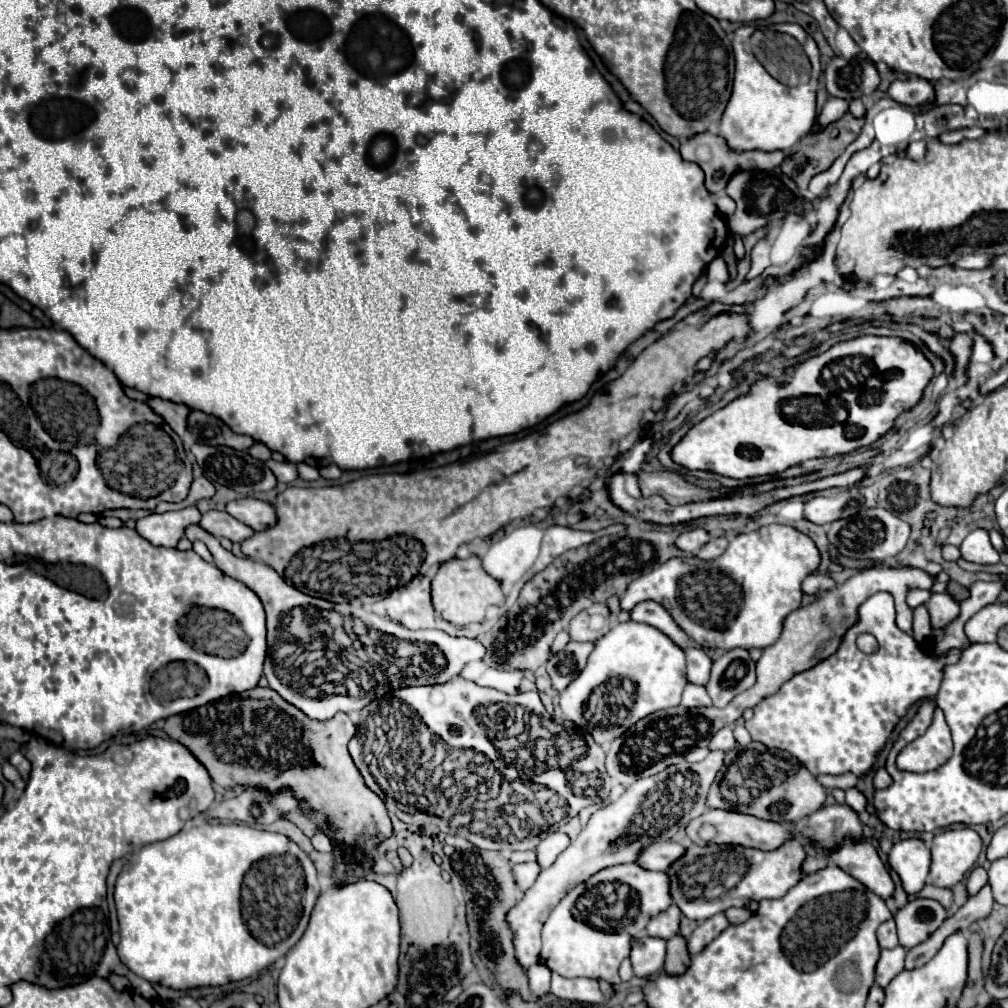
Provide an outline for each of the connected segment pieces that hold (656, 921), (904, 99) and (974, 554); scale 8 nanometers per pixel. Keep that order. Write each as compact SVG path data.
M671 904L665 912L659 912L657 916L653 916L649 920L647 934L655 936L655 938L669 940L673 934L677 934L679 920L681 920L681 910L677 908L677 904Z
M923 78L895 80L887 92L895 102L905 106L923 106L935 102L935 88Z
M975 530L963 540L963 558L975 564L997 564L999 552L989 542L989 534L985 530Z

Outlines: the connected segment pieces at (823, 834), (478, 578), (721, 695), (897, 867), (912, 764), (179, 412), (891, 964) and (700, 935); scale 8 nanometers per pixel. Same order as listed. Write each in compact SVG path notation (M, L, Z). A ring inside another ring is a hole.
M847 804L823 806L817 812L813 812L809 816L809 822L801 830L801 834L803 834L805 842L807 844L813 842L819 852L807 856L807 860L803 864L803 872L813 874L813 872L825 868L827 866L827 860L823 860L825 850L831 850L835 844L839 844L839 840L843 840L843 836L861 838L861 830L863 830L863 824L859 820L857 812Z
M469 556L467 560L447 560L441 564L439 572L435 574L431 582L431 604L433 608L451 624L471 624L471 622L481 622L485 618L487 608L491 606L501 606L505 600L501 586L495 578L491 578L477 556Z
M735 648L713 662L711 678L705 688L713 700L713 706L725 708L737 694L749 690L755 680L755 662L751 660L749 652Z
M909 838L897 842L889 852L889 866L899 874L903 890L917 894L925 886L931 864L931 852L923 840Z
M937 708L927 732L921 738L913 740L897 756L897 766L901 770L909 770L909 772L927 772L927 770L939 768L943 762L947 762L951 754L953 754L951 730L945 722L943 712Z
M149 398L147 406L155 414L159 414L173 428L173 432L177 432L179 436L185 432L185 416L189 414L189 408L185 404L175 404L161 398Z
M895 946L891 950L881 950L881 958L879 958L877 970L875 970L875 982L881 988L885 988L903 970L905 954L907 954L907 950L903 946Z
M717 914L717 916L711 916L709 920L701 922L695 932L687 938L687 950L691 954L699 954L711 940L715 940L725 928L729 926L729 920L725 918L725 914Z

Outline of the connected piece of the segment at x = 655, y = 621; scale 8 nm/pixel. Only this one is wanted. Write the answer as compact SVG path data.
M641 602L641 604L637 604L631 610L631 620L651 624L651 626L659 628L663 634L667 634L681 648L685 648L685 644L687 644L685 632L681 632L681 628L677 628L677 624L669 616L669 612L665 612L665 608L661 608L661 604L657 604L657 602Z

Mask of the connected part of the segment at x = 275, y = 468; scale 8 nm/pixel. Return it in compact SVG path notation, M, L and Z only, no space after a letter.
M269 460L269 464L267 464L267 466L269 466L269 468L271 468L271 472L277 476L277 480L279 480L279 482L289 484L289 482L293 482L293 480L297 480L297 478L299 478L297 466L295 466L293 462L289 462L289 460L285 460L285 462Z

